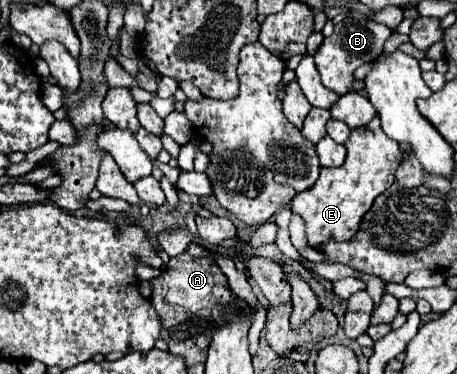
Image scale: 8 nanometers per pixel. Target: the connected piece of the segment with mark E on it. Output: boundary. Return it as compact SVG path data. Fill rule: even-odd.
M373 118L365 128L351 132L345 142L347 158L339 168L321 168L321 174L313 188L299 192L291 202L291 212L301 216L305 222L307 244L315 250L323 250L329 240L351 240L359 230L361 218L371 208L373 200L385 192L385 188L395 178L395 168L399 166L401 148L395 140L387 138L381 130L379 118Z

